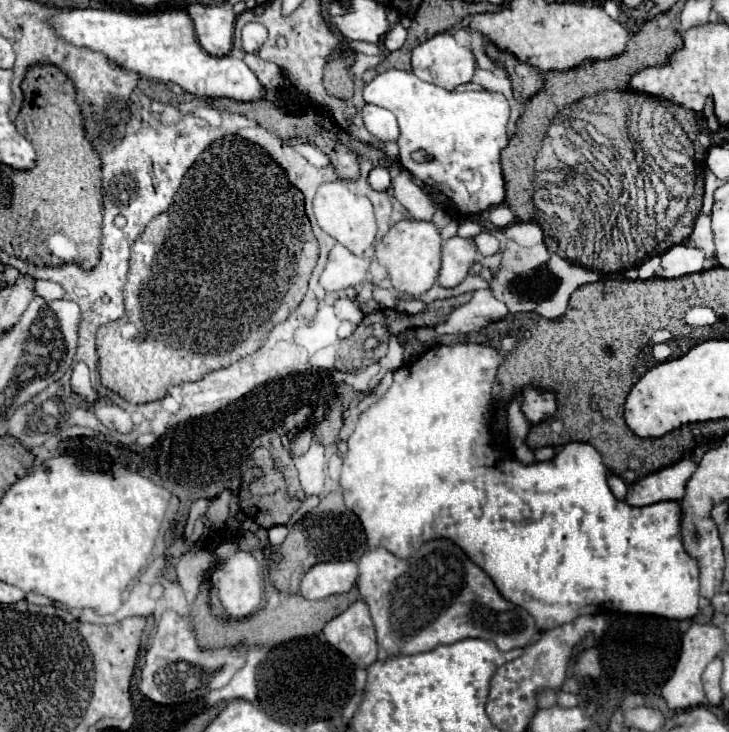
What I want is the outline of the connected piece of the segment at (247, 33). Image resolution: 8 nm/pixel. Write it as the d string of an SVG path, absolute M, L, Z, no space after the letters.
M246 24L242 28L242 48L246 52L258 52L258 48L266 42L266 28L262 24Z

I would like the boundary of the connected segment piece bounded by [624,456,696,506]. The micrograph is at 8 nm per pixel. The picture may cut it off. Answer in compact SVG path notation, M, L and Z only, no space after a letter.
M690 456L662 468L654 474L644 476L642 480L628 486L626 504L630 506L650 506L662 500L682 500L686 494L686 484L694 474L696 464Z

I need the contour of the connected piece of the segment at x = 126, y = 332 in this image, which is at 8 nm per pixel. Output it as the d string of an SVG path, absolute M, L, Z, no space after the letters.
M224 136L216 142L212 142L194 162L194 166L188 170L184 176L182 188L174 200L174 204L164 212L158 214L148 228L138 236L138 240L132 244L132 258L130 258L130 272L128 272L128 282L124 286L124 304L126 304L126 318L110 322L98 330L96 336L96 352L98 352L98 368L100 368L100 380L102 386L120 394L124 400L130 404L144 404L144 402L154 402L162 400L168 392L170 386L178 386L184 382L194 382L206 376L212 370L226 368L240 360L242 356L248 356L256 352L270 330L284 322L302 302L310 274L316 266L318 260L318 242L312 234L308 216L304 214L304 196L298 188L294 188L282 168L256 144L246 142L244 138L234 138L234 136Z

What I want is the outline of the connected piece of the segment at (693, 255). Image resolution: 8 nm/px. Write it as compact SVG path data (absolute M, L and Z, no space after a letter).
M678 244L672 246L666 254L662 254L662 262L656 278L680 278L702 270L706 270L704 252L698 248L690 248L686 244Z

